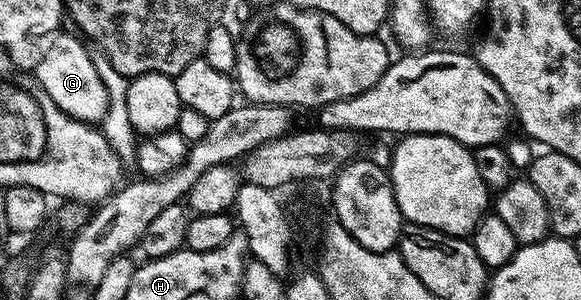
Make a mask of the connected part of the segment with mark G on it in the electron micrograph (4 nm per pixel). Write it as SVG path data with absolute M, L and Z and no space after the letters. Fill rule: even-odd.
M57 36L51 42L53 45L49 44L45 48L42 59L34 70L37 83L44 88L45 95L49 97L47 100L57 105L67 117L89 123L103 122L108 106L108 96L106 87L102 87L102 79L98 79L98 71L94 71L89 46L79 36L76 36L77 38L59 37Z

